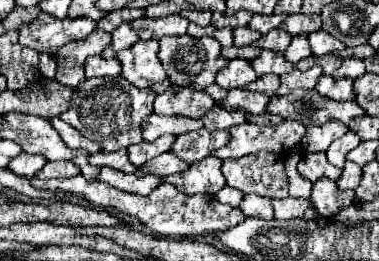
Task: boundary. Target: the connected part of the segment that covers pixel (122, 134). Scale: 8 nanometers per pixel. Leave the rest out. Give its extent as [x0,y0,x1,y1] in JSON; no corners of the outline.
[60,77,152,151]

